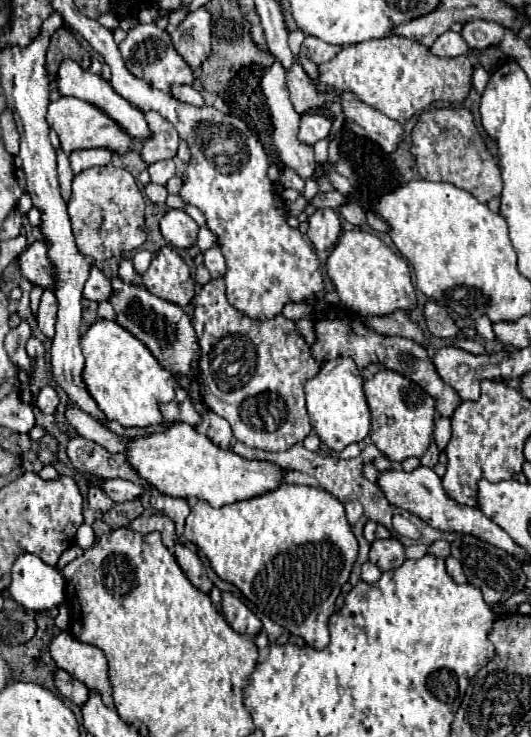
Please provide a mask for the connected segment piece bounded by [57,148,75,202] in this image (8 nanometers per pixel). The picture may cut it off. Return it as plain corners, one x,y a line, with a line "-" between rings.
59,148
57,150
57,164
59,164
59,182
61,182
61,194
63,194
63,200
67,202
69,196
71,196
71,184
73,184
73,170
71,170
71,164
69,164
69,158
67,154

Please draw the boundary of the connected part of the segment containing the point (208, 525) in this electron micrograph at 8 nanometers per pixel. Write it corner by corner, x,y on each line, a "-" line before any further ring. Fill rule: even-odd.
281,484
271,492
221,508
213,508
209,502
197,500
187,516
185,538
201,548
219,578
237,586
243,596
273,622
291,634
301,636
307,646
315,650
323,650
329,644
327,622
333,614
341,586
349,580
357,558
357,540
347,522
345,506
333,494
323,488

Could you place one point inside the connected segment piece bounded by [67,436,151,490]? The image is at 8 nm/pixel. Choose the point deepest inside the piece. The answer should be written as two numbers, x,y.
92,460

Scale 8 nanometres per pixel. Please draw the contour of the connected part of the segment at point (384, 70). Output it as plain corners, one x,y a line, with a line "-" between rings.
387,36
385,40
367,40
343,48
333,60
317,66
317,80
311,78
297,60
293,60
293,66
285,70
285,80
297,114
327,110
329,104
341,100
341,94
351,92
359,102
379,110
399,124
405,124
433,102
461,104
473,88
471,74
473,66
467,56
439,58
423,44
403,36

